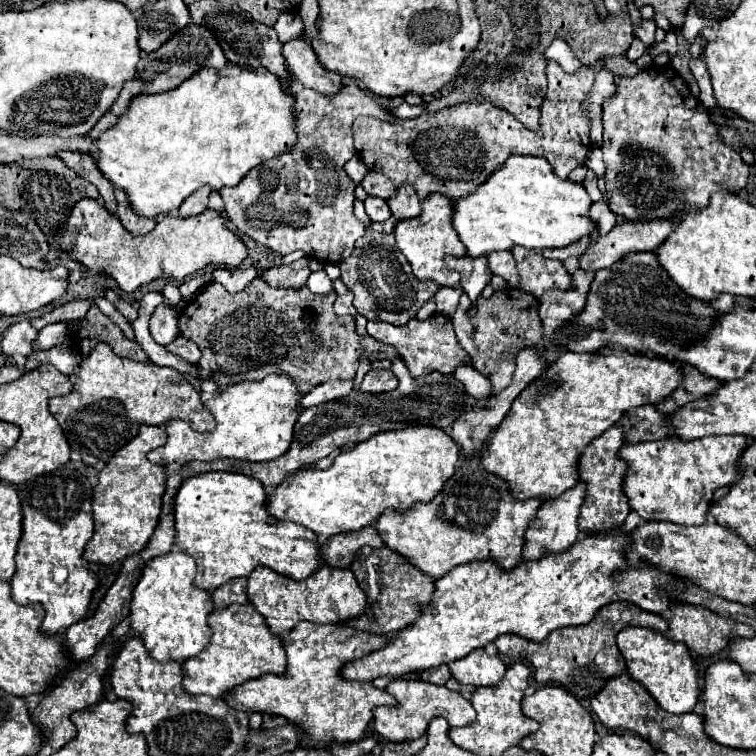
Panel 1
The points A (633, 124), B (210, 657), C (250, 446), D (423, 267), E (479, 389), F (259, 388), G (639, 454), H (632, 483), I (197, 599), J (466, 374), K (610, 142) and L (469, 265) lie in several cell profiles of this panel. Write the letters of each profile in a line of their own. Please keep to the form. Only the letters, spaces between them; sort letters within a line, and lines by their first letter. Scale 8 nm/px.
A K
B
C F
D
E J
G H
I
L

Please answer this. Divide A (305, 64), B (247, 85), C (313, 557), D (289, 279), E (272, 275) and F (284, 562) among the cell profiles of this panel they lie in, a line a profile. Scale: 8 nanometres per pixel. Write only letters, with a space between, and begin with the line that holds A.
A
B
C F
D E

